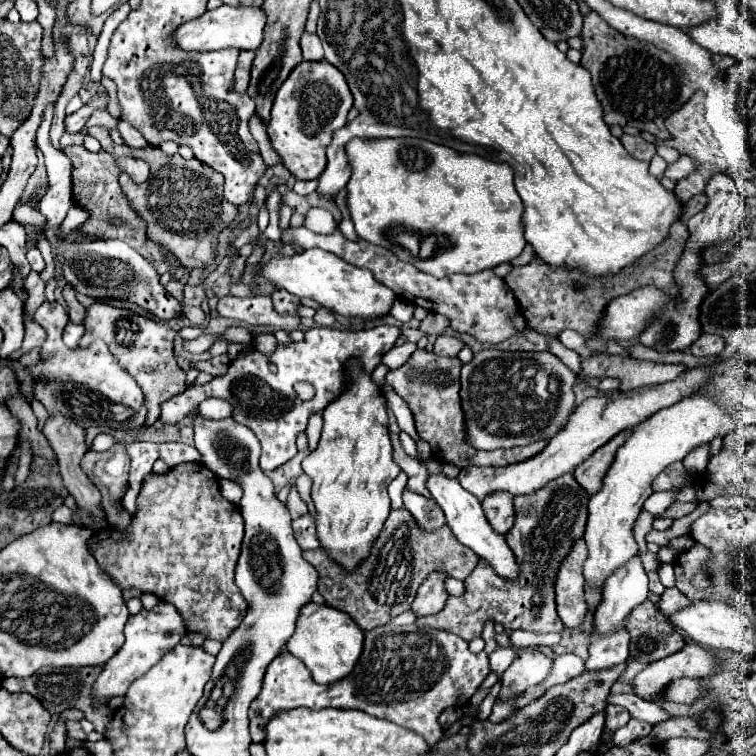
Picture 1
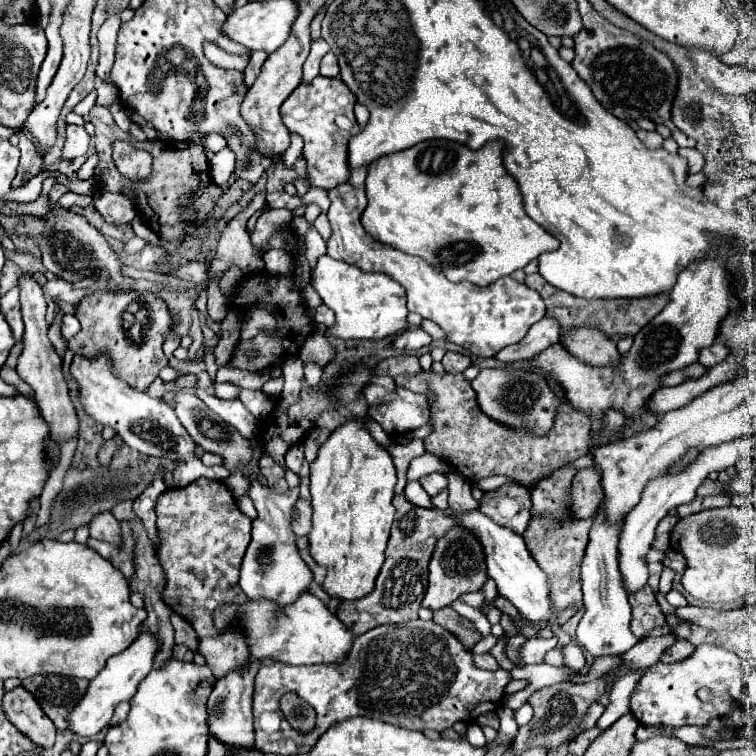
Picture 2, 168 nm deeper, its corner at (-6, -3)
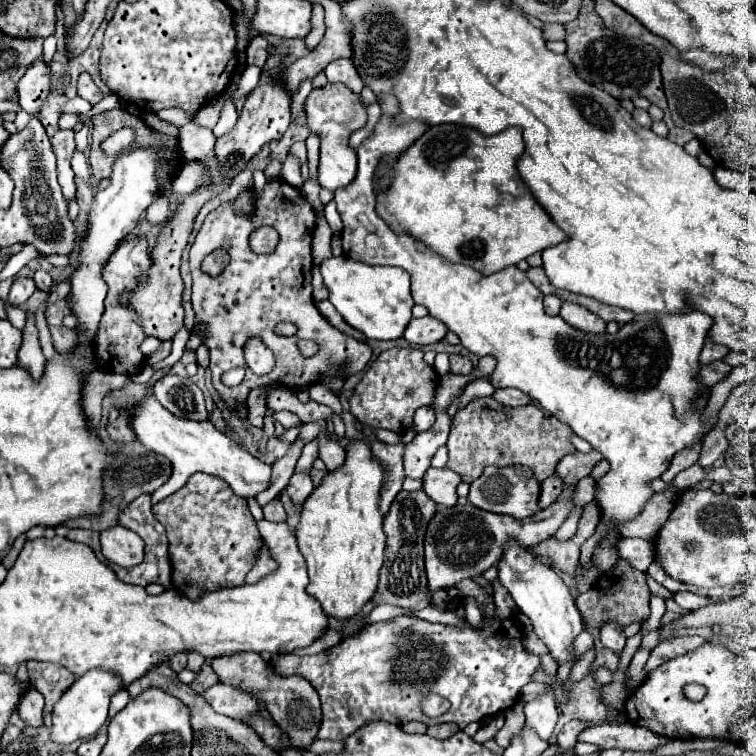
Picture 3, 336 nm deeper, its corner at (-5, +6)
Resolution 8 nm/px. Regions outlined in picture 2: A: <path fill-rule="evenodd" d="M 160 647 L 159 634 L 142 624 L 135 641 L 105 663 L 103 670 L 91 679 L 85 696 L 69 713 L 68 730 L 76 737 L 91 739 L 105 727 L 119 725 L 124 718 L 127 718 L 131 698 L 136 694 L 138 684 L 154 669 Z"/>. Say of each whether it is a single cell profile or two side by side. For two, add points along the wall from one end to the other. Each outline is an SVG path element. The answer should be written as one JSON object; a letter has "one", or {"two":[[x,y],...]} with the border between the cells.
{"A":{"two":[[129,701],[123,700],[114,708],[109,721],[110,724]]}}

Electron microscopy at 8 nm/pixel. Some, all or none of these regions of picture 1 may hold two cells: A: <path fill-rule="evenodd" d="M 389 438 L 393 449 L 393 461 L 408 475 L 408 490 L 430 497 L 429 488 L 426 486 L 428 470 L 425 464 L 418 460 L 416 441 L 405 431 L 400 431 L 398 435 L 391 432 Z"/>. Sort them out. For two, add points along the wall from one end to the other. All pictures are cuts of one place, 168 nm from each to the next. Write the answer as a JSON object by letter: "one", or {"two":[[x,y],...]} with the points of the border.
{"A":{"two":[[399,434],[400,446],[409,455],[417,458]]}}

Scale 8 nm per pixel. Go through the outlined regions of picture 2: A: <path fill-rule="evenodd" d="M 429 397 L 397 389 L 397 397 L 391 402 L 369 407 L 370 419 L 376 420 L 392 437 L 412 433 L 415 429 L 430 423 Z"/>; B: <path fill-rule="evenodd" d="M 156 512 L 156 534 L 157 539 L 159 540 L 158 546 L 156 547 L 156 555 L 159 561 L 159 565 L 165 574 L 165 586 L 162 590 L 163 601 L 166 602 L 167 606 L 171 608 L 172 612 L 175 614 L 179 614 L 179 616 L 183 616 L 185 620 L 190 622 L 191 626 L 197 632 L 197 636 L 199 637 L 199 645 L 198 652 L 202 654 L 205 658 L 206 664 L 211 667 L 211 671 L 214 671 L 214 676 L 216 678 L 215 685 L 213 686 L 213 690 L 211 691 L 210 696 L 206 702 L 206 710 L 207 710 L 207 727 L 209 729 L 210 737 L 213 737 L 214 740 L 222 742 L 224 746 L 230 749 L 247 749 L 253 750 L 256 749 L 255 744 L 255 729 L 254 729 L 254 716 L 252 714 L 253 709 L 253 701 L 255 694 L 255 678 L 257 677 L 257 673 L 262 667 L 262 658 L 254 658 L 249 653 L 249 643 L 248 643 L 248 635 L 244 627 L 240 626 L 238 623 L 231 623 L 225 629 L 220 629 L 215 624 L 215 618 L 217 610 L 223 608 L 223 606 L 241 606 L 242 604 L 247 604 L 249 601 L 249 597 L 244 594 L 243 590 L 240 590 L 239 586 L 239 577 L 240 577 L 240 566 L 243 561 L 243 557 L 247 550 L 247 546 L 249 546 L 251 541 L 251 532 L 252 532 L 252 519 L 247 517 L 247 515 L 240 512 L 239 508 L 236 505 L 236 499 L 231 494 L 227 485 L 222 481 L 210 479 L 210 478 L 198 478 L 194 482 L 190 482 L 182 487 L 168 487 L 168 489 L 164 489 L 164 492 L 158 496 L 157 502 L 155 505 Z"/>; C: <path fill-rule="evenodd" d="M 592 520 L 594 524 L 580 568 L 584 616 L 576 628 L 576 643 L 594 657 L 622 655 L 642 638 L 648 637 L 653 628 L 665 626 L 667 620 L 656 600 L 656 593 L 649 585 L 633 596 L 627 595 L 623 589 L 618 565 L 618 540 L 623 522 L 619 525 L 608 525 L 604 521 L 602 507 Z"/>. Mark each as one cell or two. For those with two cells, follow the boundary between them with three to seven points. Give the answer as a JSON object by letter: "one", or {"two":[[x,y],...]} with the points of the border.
{"A":"one","B":{"two":[[250,655],[241,666],[230,669],[216,679]]},"C":{"two":[[628,595],[630,630],[635,636],[641,638]]}}

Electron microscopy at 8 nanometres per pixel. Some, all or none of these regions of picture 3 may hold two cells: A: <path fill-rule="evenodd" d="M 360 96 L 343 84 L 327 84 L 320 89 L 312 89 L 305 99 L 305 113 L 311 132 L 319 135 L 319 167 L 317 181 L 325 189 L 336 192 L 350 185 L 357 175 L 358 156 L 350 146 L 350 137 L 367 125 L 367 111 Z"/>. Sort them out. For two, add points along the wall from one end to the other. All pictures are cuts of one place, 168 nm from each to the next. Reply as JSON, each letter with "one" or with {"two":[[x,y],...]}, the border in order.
{"A":"one"}

